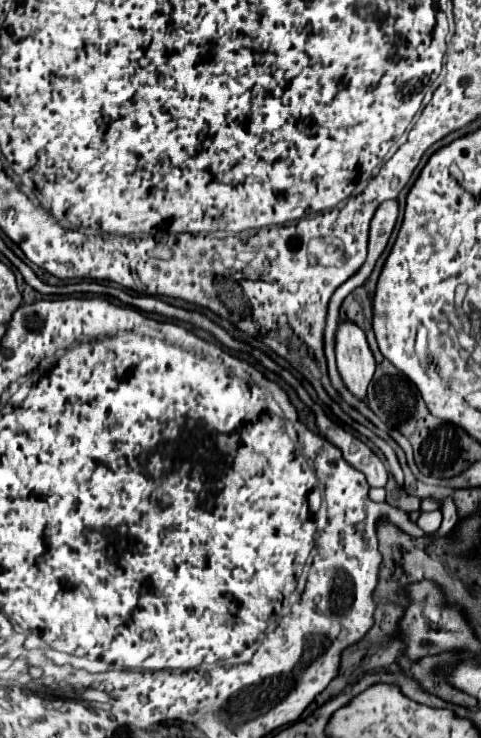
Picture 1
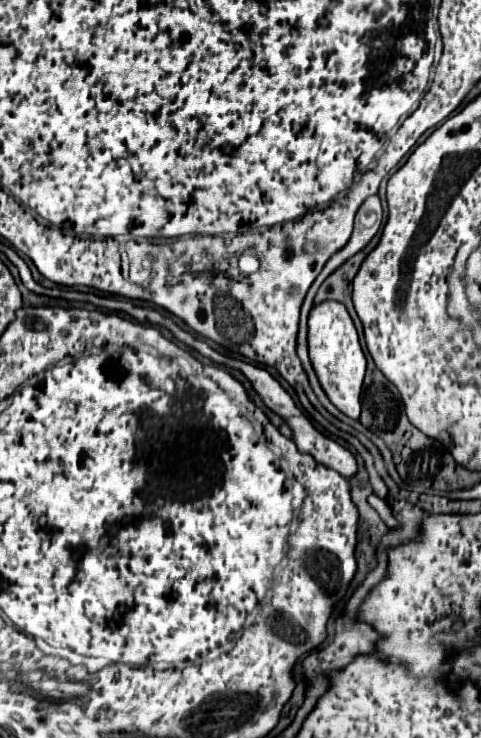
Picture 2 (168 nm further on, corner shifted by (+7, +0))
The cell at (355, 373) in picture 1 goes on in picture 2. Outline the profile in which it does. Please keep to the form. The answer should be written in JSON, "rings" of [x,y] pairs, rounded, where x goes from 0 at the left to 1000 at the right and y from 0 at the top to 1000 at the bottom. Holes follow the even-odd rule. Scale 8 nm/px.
{"rings":[[[682,407],[657,412],[640,431],[640,469],[644,488],[661,507],[661,515],[682,534],[686,545],[723,561],[728,566],[746,566],[751,561],[753,515],[761,504],[761,482],[748,469],[740,442],[715,417],[715,412]]]}

